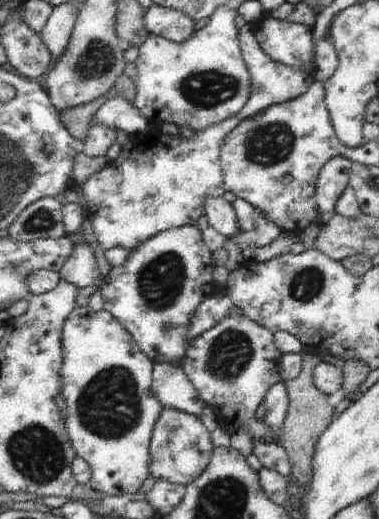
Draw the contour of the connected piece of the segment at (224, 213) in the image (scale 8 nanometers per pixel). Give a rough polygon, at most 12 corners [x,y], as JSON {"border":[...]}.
{"border":[[223,197],[203,202],[209,225],[226,239],[239,229],[233,208]]}

